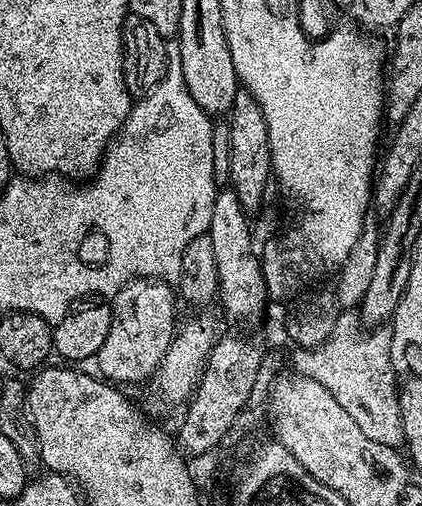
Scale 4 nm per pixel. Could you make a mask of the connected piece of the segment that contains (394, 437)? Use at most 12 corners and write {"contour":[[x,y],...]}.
{"contour":[[354,312],[294,372],[373,443],[404,444],[391,330]]}

